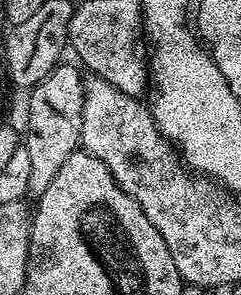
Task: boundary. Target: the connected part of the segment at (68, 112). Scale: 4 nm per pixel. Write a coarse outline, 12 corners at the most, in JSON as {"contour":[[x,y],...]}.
{"contour":[[58,63],[27,93],[28,196],[81,144],[83,73]]}

